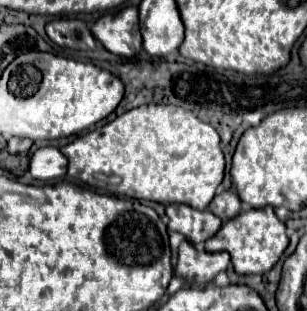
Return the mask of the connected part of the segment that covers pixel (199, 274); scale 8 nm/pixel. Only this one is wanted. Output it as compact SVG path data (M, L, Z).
M190 241L180 243L176 273L182 275L186 281L194 279L198 283L208 283L220 271L226 271L228 265L230 265L230 255L226 251L208 253L208 251L198 251L194 245L190 245Z

